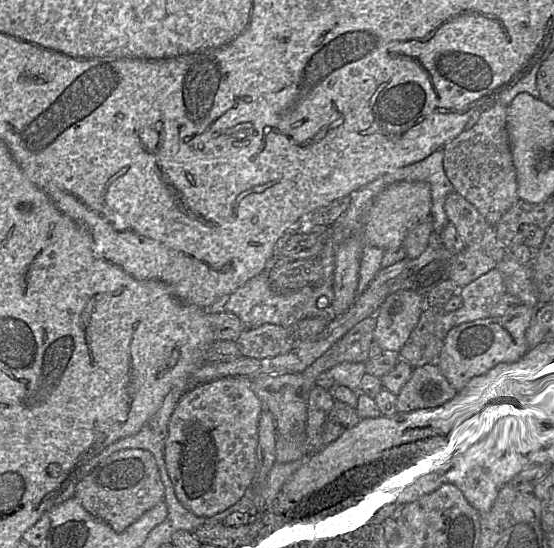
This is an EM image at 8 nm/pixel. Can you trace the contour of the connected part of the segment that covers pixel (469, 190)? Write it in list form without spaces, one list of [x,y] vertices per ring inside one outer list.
[[[493,104],[481,113],[476,124],[463,131],[442,149],[443,168],[455,192],[472,204],[485,222],[496,227],[502,216],[519,201],[516,171],[507,132],[507,108]]]

